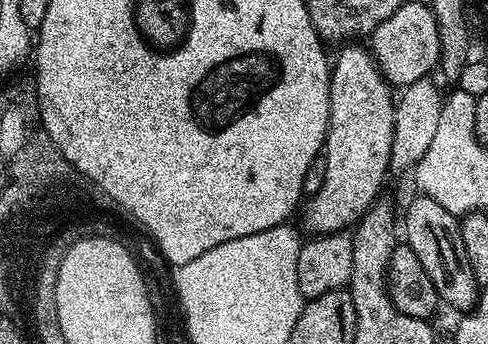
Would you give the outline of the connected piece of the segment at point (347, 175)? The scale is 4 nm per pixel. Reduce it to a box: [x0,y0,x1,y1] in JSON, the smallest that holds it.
[303,44,396,235]

